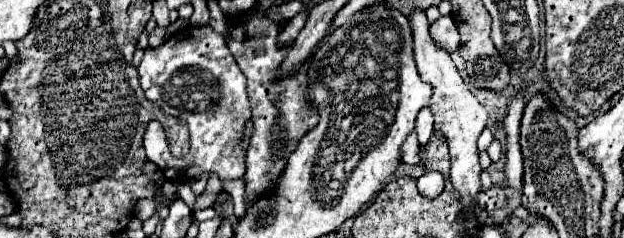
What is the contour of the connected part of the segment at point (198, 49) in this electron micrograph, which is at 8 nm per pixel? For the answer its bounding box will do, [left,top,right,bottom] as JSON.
[138,26,252,184]

